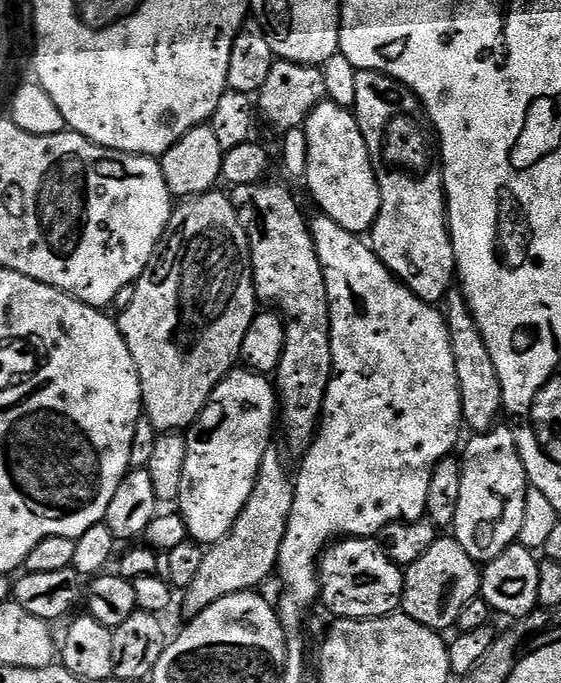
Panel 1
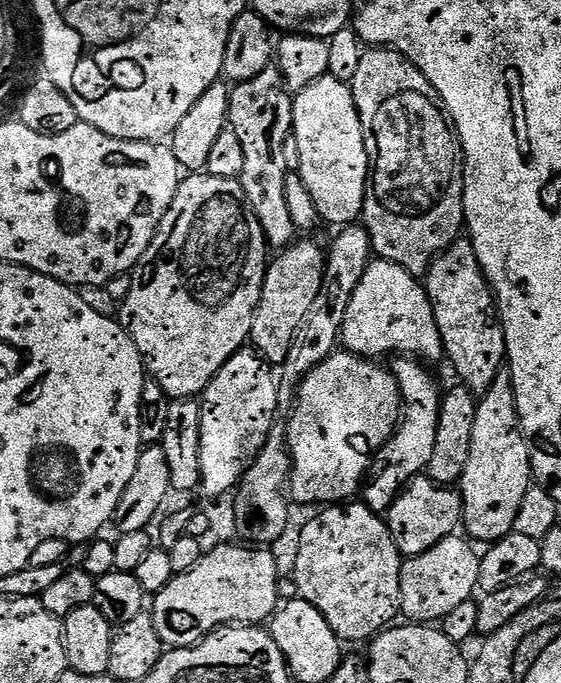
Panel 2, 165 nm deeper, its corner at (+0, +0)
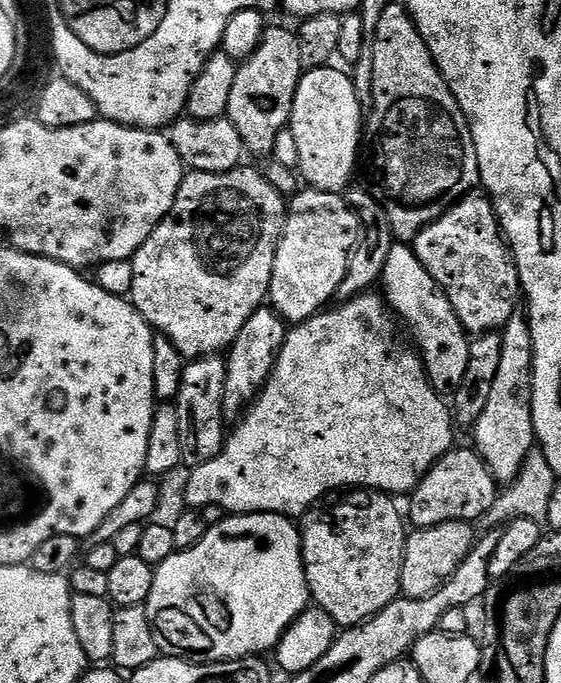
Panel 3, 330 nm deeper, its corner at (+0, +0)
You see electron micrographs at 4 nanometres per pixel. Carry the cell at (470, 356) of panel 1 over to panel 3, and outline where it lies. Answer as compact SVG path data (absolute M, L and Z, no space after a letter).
M469 194L416 236L414 251L422 266L449 298L468 334L496 334L505 328L521 303L516 262L500 230L487 195Z

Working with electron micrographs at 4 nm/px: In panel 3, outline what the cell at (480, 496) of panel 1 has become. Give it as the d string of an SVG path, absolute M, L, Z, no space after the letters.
M517 310L499 333L499 338L502 342L502 358L498 361L498 374L494 377L494 386L490 399L486 401L486 410L482 410L482 418L478 418L474 429L474 450L484 461L484 466L493 481L497 485L507 486L516 479L536 444L532 417L534 346L527 315Z

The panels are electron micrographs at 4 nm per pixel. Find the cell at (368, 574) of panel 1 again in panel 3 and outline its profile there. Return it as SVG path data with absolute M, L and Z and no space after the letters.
M356 490L351 493L352 496L345 504L336 504L329 512L323 512L323 507L317 506L307 513L306 519L302 524L302 547L304 549L304 573L306 574L306 582L311 599L314 601L315 607L326 610L326 614L330 614L330 618L334 618L334 622L344 630L355 628L357 624L364 623L365 620L371 620L373 616L377 616L382 609L390 606L401 595L400 579L404 576L404 547L407 546L408 540L404 537L404 524L406 528L406 520L396 509L397 501L393 497L382 492L370 492L367 490Z

